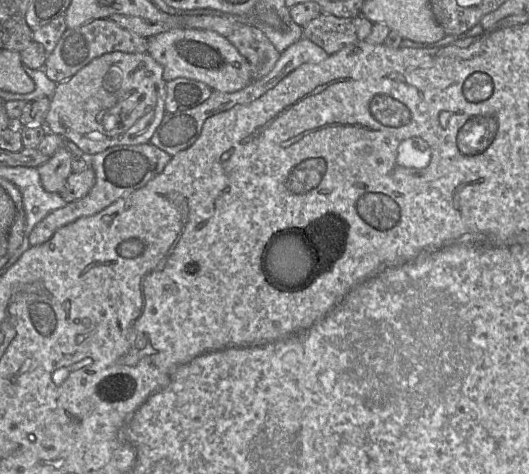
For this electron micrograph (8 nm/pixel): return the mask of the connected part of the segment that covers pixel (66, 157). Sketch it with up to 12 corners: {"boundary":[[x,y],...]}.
{"boundary":[[64,145],[39,166],[47,192],[60,193],[72,171]]}

